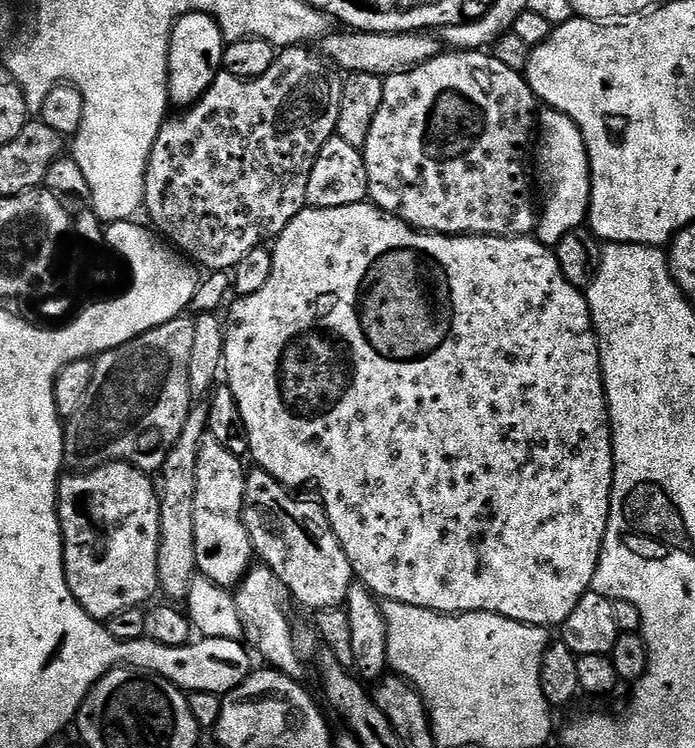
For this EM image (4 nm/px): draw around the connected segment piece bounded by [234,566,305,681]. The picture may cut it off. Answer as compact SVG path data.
M253 566L236 585L234 595L247 643L260 651L261 658L268 663L265 665L292 677L293 680L303 681L304 664L300 661L296 636L292 633L292 620L288 617L290 597L286 585L267 566Z

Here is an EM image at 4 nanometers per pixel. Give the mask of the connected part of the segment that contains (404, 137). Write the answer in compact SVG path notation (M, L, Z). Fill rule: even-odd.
M448 50L425 64L417 64L415 68L394 72L384 80L382 106L378 106L378 114L374 114L370 134L362 149L366 162L368 200L389 216L404 220L411 228L421 232L437 232L443 236L532 236L536 231L538 208L537 205L532 205L534 180L530 175L530 149L533 147L534 133L538 128L538 101L536 95L532 93L532 87L521 73L519 76L510 65L503 64L502 61L487 56L488 54L484 50L475 52Z

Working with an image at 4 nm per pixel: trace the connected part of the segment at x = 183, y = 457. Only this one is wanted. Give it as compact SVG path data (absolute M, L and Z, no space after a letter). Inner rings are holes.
M204 402L193 403L186 426L182 426L178 442L174 442L170 454L166 454L166 462L162 462L158 473L158 582L159 591L165 592L169 596L165 597L172 602L187 601L190 582L198 572L194 554L194 494L198 490L198 450L207 436L208 405Z

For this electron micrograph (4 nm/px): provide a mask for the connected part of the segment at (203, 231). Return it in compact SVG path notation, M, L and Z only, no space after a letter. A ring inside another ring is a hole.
M308 46L283 49L274 66L257 80L239 80L227 74L217 76L200 100L183 114L176 114L180 116L165 119L160 128L144 175L142 208L152 219L151 227L201 269L224 272L235 268L249 250L279 236L306 206L310 170L314 170L318 150L336 135L338 106L342 102L341 73L319 51L310 49ZM204 168L208 168L216 184L204 184Z

